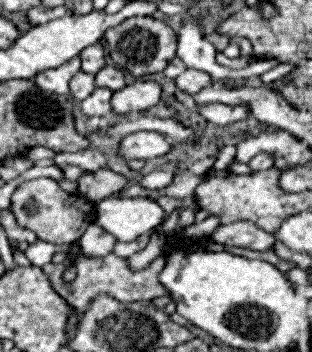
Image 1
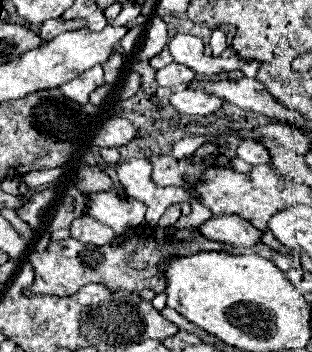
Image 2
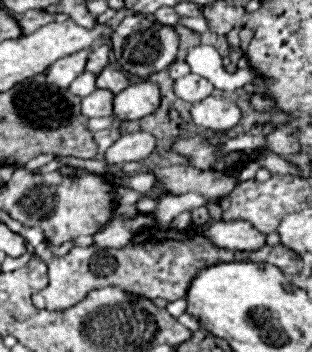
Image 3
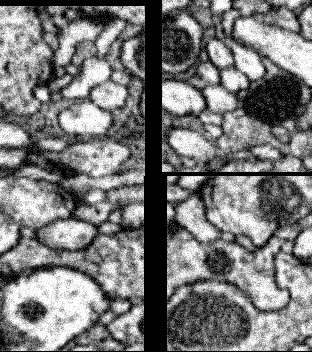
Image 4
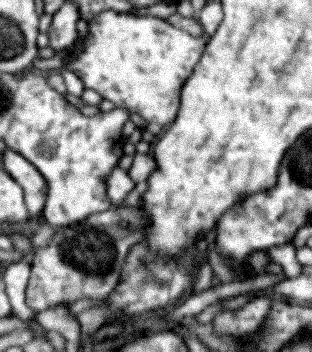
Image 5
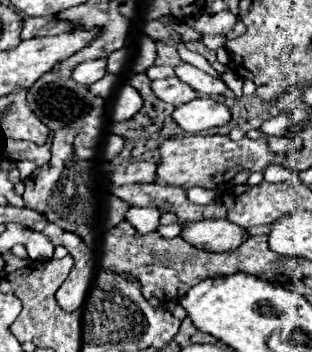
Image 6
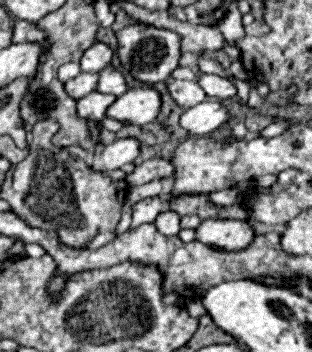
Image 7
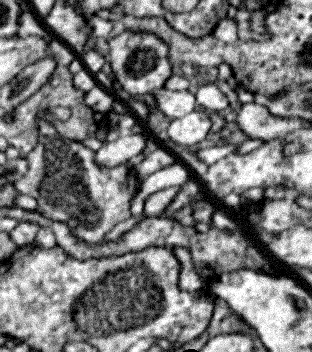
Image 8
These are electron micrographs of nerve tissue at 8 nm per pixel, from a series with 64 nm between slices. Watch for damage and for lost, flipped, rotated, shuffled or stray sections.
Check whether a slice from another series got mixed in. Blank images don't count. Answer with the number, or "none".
5

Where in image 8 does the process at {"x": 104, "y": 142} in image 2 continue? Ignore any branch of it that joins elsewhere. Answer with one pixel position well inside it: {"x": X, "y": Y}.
{"x": 119, "y": 153}

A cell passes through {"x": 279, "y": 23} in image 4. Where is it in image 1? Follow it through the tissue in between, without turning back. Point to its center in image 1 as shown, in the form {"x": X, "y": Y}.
{"x": 36, "y": 16}

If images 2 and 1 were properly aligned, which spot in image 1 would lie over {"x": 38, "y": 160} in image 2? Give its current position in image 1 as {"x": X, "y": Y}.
{"x": 19, "y": 150}

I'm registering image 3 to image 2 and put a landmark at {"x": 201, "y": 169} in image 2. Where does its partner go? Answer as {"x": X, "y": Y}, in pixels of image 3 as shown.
{"x": 219, "y": 179}

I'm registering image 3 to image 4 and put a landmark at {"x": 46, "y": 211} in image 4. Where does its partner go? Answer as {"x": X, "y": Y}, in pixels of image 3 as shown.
{"x": 253, "y": 213}

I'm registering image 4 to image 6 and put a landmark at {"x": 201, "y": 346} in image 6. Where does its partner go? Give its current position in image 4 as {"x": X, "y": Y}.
{"x": 82, "y": 345}

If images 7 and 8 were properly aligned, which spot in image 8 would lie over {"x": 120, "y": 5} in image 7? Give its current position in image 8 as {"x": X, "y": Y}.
{"x": 113, "y": 11}

